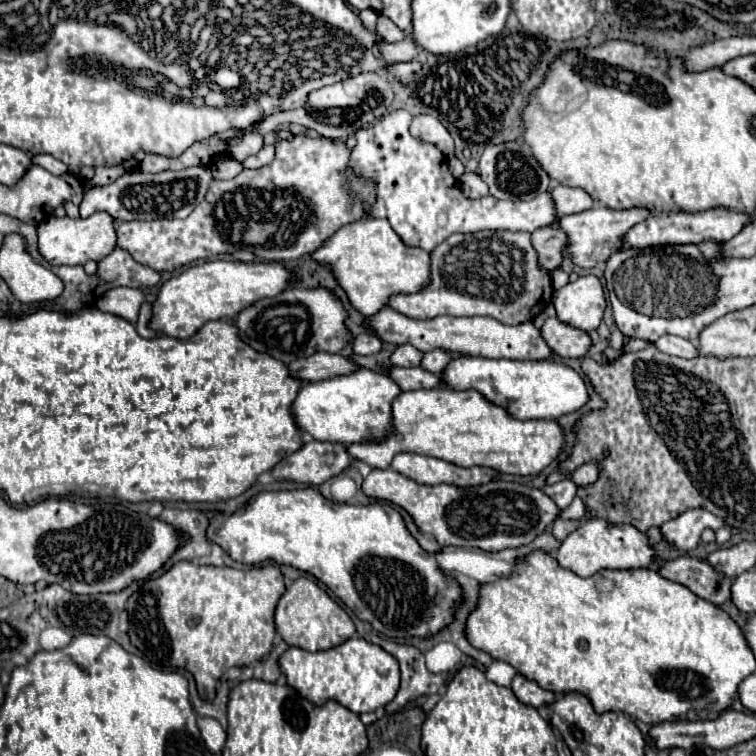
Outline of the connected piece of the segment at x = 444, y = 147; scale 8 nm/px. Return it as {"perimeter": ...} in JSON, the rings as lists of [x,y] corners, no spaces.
{"perimeter":[[[415,116],[411,122],[411,134],[417,140],[435,144],[447,158],[453,156],[453,138],[445,126],[433,116]]]}

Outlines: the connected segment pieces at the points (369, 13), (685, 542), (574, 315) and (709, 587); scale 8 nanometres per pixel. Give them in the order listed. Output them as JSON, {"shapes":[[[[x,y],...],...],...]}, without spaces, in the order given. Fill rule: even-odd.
{"shapes":[[[[363,10],[363,12],[359,14],[359,18],[361,18],[363,26],[365,26],[369,32],[377,32],[377,14],[375,14],[373,10]]],[[[697,508],[697,510],[687,510],[685,514],[681,514],[675,520],[669,520],[661,526],[663,536],[675,544],[681,550],[691,550],[697,546],[699,536],[705,528],[711,530],[719,530],[725,522],[721,522],[721,518],[717,518],[715,514]]],[[[593,274],[581,276],[579,280],[559,288],[553,304],[561,322],[585,332],[591,332],[601,324],[607,308],[603,286]]],[[[691,556],[669,560],[661,568],[661,576],[687,586],[691,592],[709,600],[715,606],[723,606],[731,598],[731,586],[735,580],[727,574],[713,570],[713,566],[709,566],[709,562],[705,562],[703,558]]]]}

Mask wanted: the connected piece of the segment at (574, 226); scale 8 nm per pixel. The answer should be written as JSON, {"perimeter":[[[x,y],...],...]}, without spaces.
{"perimeter":[[[597,204],[585,212],[579,214],[571,214],[571,216],[561,216],[557,224],[557,228],[565,230],[569,236],[569,246],[567,252],[573,256],[573,262],[583,266],[583,268],[593,268],[599,262],[609,260],[611,254],[615,254],[617,250],[621,250],[623,242],[625,242],[625,234],[637,224],[643,222],[645,218],[651,216],[651,210],[647,208],[625,208],[625,210],[613,210],[607,208],[603,204]]]}

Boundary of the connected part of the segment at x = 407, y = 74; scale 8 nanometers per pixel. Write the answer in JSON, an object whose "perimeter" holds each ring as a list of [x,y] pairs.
{"perimeter":[[[397,62],[397,64],[393,64],[393,68],[389,68],[389,70],[407,84],[407,82],[411,80],[413,72],[417,72],[419,68],[421,68],[419,62]]]}

